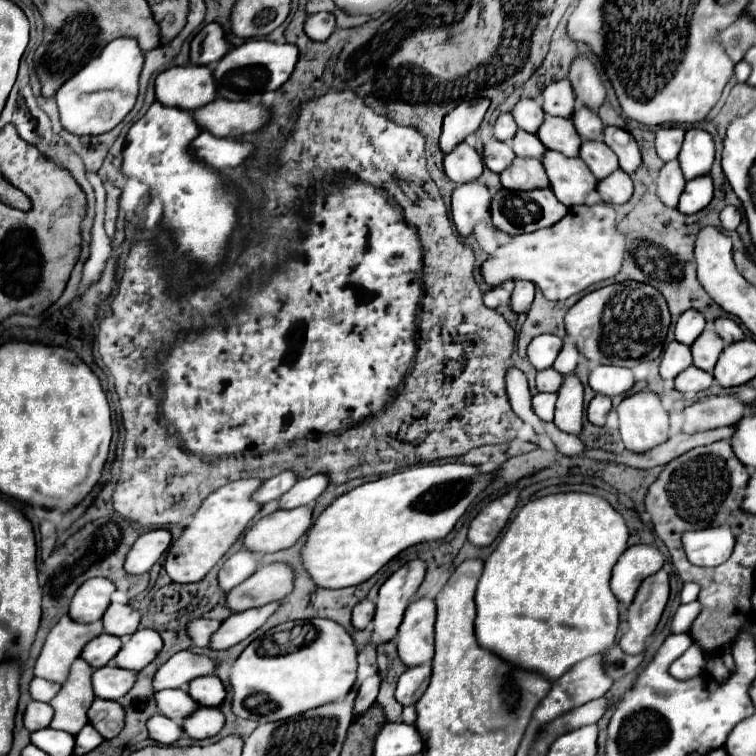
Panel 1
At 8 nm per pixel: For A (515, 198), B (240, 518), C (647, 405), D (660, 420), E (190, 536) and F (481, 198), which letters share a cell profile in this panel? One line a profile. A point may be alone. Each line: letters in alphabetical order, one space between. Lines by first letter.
A
B E
C D
F

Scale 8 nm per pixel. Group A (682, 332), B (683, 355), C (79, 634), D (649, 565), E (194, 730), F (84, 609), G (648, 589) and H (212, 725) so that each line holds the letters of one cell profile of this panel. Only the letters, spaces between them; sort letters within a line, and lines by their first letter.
A
B
C
D
E H
F
G

